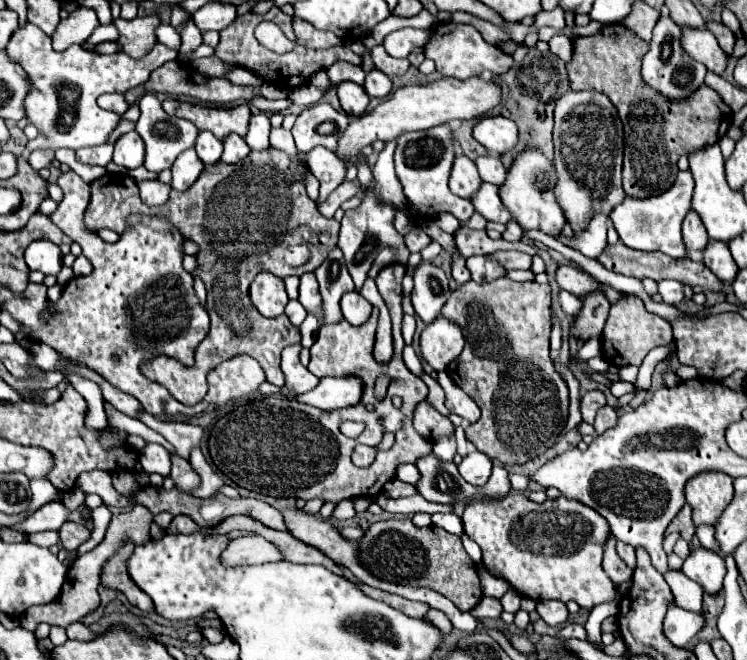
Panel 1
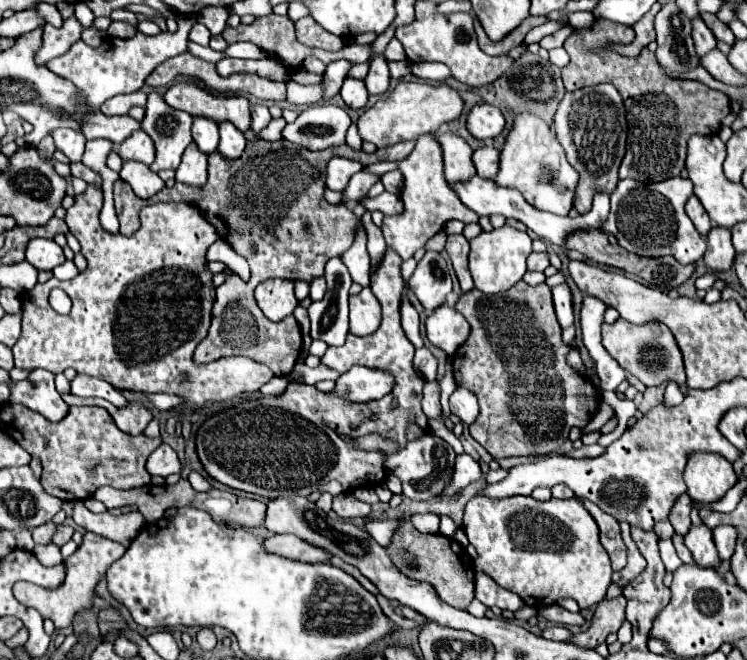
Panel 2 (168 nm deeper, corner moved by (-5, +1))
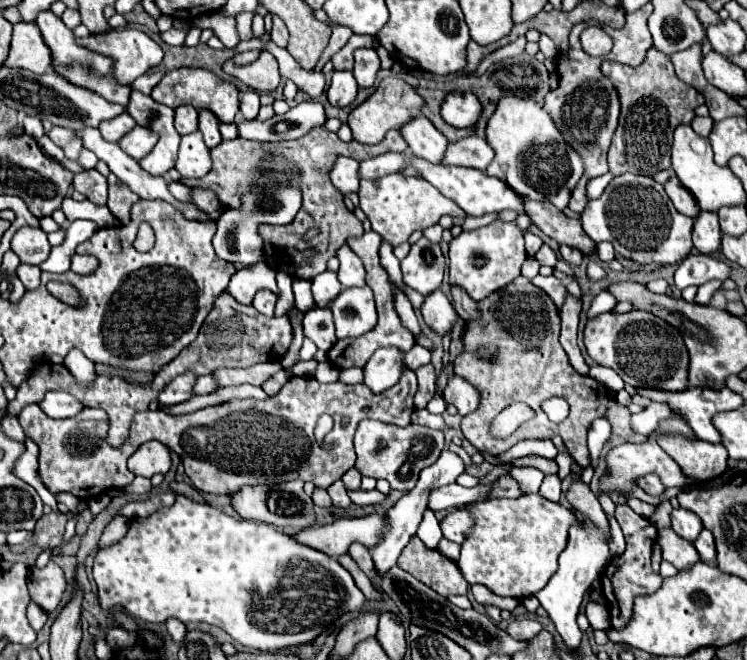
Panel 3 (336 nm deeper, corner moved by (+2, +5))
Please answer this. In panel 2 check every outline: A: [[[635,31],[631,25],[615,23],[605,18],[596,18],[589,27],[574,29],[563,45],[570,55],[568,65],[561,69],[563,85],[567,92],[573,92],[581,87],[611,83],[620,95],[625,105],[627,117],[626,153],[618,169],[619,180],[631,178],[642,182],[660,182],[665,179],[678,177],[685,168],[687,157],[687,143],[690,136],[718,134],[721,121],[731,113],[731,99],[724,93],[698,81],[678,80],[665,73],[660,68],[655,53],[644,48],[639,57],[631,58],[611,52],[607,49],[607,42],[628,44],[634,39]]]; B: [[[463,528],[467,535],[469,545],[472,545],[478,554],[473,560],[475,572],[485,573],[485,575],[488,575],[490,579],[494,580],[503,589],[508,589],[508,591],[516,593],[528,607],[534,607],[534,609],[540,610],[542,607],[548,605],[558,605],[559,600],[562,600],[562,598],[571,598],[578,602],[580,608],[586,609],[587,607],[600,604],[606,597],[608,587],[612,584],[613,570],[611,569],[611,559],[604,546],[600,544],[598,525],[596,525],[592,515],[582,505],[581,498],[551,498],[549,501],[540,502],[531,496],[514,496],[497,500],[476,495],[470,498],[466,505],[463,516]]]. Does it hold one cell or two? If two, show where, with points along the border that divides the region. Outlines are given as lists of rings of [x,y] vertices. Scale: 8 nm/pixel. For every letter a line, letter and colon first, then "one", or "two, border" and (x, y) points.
A: one
B: one

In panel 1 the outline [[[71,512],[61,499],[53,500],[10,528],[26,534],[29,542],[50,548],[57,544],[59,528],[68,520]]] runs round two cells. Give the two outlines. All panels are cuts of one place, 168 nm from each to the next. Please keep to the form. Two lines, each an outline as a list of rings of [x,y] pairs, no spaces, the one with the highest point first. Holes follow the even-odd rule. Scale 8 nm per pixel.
[[[61,499],[53,500],[10,528],[26,535],[44,531],[59,531],[61,525],[68,520],[71,512]]]
[[[44,531],[40,533],[33,533],[33,535],[27,535],[29,542],[37,544],[43,548],[50,548],[57,544],[59,538],[58,531]]]

